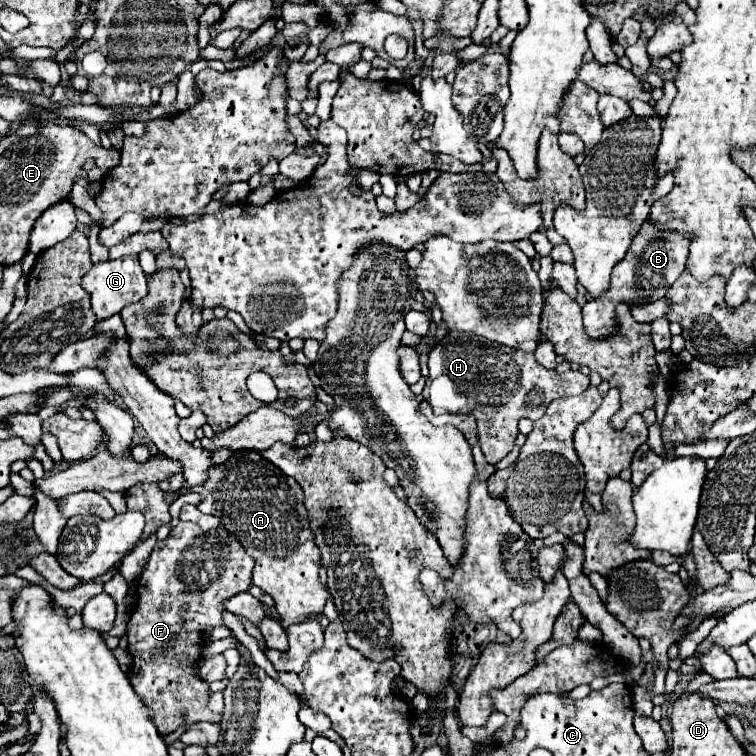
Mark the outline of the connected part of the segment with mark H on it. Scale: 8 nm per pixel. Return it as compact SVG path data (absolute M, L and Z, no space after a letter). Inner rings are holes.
M449 331L429 355L429 381L423 389L423 397L427 395L425 401L433 407L437 415L441 413L473 415L477 419L477 437L479 437L481 451L489 463L497 465L513 449L515 437L517 437L517 421L521 417L539 419L553 399L579 395L587 387L589 387L589 377L585 377L581 371L557 373L537 363L533 353L523 353L523 351L505 349L505 347L493 349L493 343L485 343L481 337L473 333Z

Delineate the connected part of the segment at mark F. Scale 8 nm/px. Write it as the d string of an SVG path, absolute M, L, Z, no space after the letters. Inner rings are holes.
M179 521L171 529L167 541L153 549L137 581L137 603L127 625L129 653L133 655L131 685L151 709L151 721L161 735L173 733L187 721L221 721L221 715L205 707L209 685L195 673L195 665L201 659L201 637L207 627L223 625L223 599L247 591L251 585L255 563L241 543L233 551L215 549L211 555L201 549L203 543L205 535L195 523Z

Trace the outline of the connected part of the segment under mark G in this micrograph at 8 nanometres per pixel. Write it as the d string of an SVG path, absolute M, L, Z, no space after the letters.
M121 257L115 261L93 263L93 267L83 279L83 289L91 295L91 307L97 319L107 319L119 313L125 305L139 301L147 293L147 279L137 257Z

